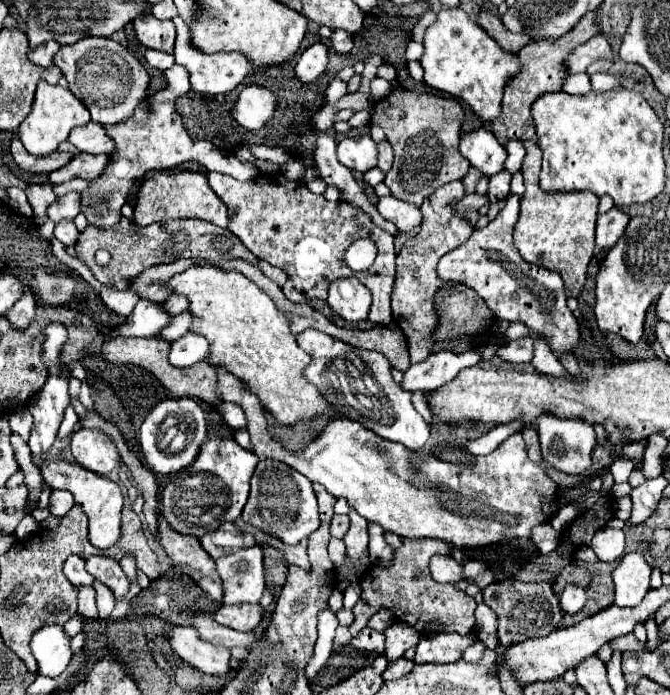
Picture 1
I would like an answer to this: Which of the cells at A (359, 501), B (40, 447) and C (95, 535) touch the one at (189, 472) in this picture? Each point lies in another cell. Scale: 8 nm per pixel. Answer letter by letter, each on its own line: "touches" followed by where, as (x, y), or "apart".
A: touches (256, 455)
B: apart
C: apart

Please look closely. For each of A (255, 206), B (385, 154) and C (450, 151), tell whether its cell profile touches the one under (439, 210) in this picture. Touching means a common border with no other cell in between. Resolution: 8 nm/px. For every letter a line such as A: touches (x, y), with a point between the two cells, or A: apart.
A: touches (392, 287)
B: apart
C: touches (440, 187)

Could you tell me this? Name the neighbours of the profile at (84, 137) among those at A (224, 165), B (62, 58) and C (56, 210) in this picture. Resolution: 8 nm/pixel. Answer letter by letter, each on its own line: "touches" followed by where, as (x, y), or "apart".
A: touches (110, 138)
B: touches (96, 122)
C: apart

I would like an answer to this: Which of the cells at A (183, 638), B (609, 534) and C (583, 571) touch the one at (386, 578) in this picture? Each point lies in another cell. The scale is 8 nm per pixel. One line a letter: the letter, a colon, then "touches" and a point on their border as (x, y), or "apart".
A: apart
B: apart
C: apart

